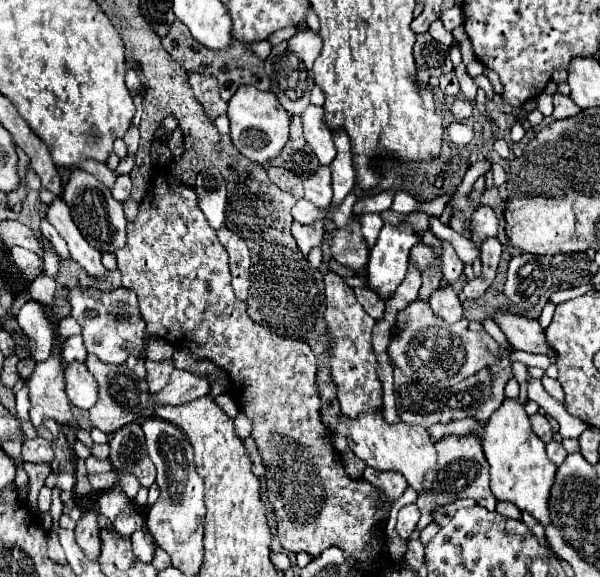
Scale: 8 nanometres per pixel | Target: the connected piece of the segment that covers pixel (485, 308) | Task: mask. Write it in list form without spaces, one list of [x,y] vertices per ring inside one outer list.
[[[503,247],[503,253],[500,257],[500,262],[498,265],[498,274],[492,282],[492,286],[488,288],[488,292],[476,300],[464,300],[462,302],[462,308],[464,308],[464,318],[468,320],[474,320],[474,322],[480,322],[484,318],[492,318],[494,312],[498,308],[506,308],[508,312],[513,314],[520,314],[519,311],[512,309],[512,306],[508,304],[502,288],[504,288],[504,282],[506,282],[506,272],[508,269],[508,264],[511,260],[511,255],[507,247]]]

